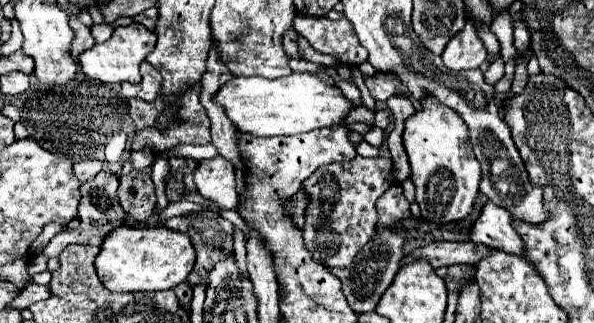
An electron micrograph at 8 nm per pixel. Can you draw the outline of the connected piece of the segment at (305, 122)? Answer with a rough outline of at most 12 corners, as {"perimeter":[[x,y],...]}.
{"perimeter":[[310,73],[234,77],[214,95],[240,133],[342,123],[352,103]]}

